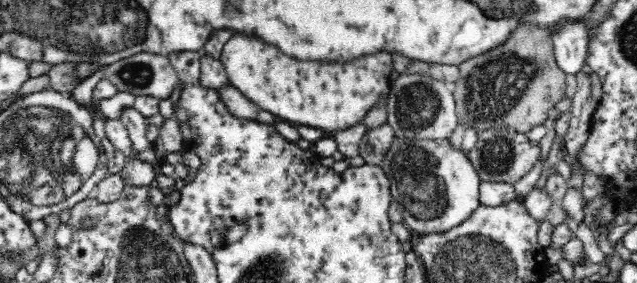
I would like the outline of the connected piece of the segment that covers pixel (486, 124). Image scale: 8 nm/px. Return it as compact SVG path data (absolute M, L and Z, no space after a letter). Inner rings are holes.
M521 23L502 45L470 58L458 67L461 76L452 85L457 122L475 127L478 133L501 125L526 133L535 125L545 123L548 112L565 96L566 74L555 61L552 34L545 27L533 23Z

